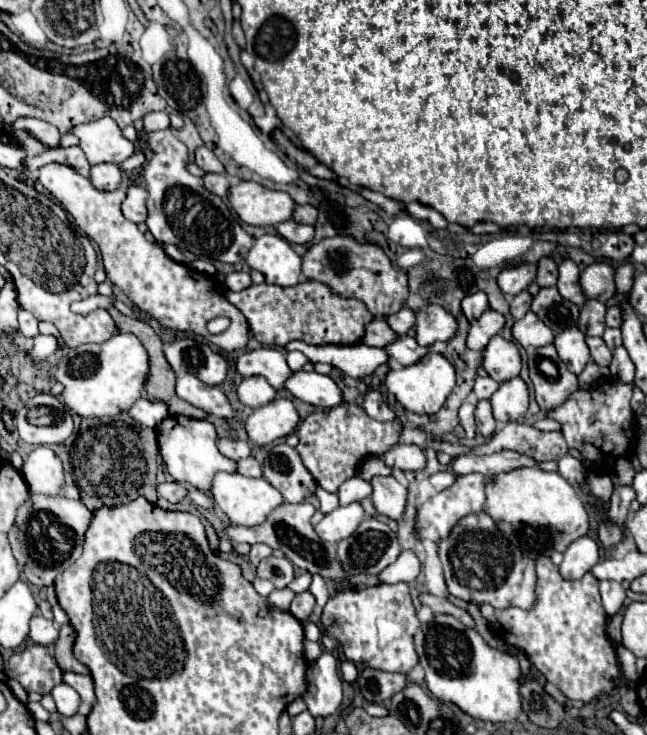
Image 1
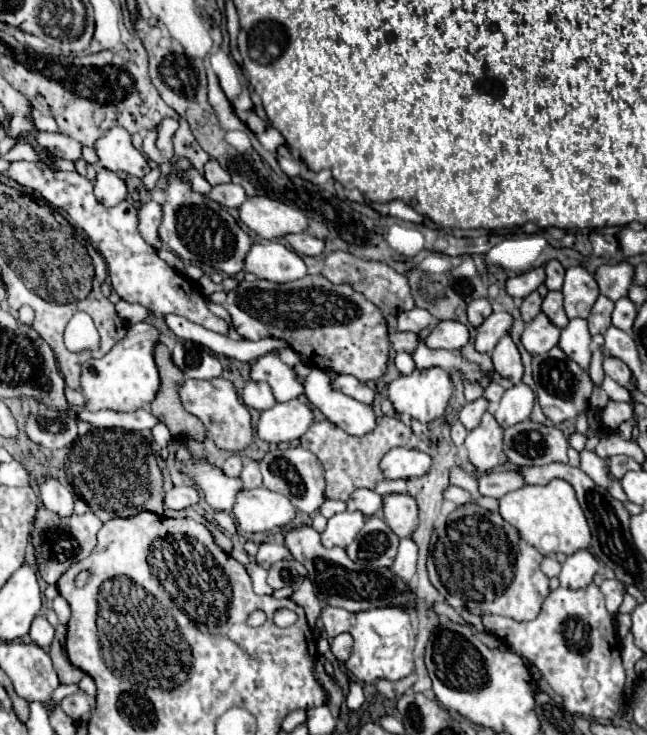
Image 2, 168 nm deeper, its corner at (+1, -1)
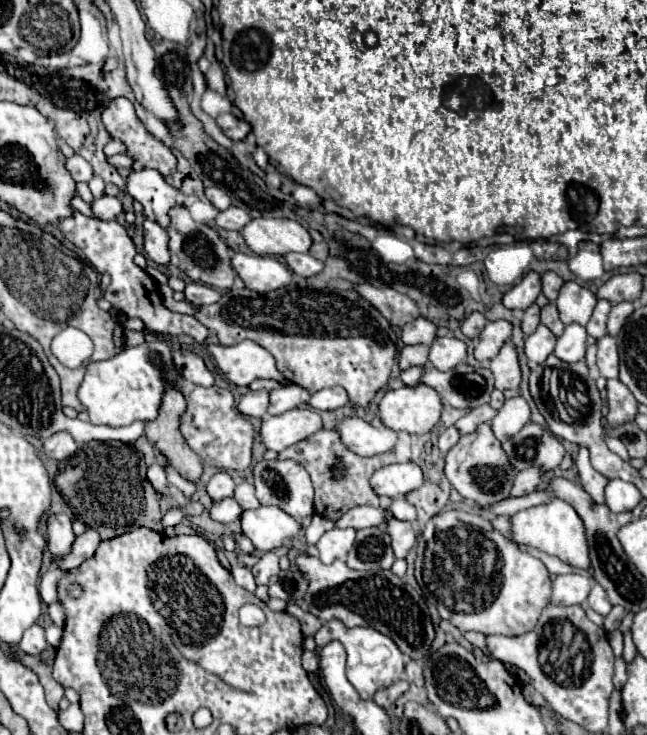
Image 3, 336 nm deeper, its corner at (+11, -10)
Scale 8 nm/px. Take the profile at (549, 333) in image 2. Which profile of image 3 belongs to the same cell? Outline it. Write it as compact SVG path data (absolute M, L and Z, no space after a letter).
M538 325L538 329L532 335L524 337L524 353L534 363L544 363L546 357L554 351L554 345L556 337L546 325Z

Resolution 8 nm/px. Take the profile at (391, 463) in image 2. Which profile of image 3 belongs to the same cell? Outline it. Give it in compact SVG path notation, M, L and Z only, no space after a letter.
M412 461L386 465L386 467L378 469L370 479L372 489L380 497L406 495L406 493L418 489L422 483L424 483L422 469Z

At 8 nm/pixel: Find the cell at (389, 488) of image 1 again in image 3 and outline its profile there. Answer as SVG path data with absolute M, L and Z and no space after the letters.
M390 517L386 521L388 525L388 535L392 539L392 549L396 557L406 557L408 551L412 549L412 545L416 543L416 535L414 535L414 527L410 521L400 521L396 517Z

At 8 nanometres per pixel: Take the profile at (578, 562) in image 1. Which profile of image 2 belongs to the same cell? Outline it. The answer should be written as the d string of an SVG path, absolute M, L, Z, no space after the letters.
M582 550L566 558L558 580L560 580L560 586L578 590L578 588L586 588L588 584L592 584L592 578L598 570L600 570L600 564L596 562L596 558L588 550Z

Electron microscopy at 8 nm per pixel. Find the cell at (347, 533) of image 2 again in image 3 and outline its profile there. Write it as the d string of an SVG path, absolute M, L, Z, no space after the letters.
M330 529L326 531L320 541L316 543L318 551L320 551L320 561L322 563L332 563L334 559L344 559L354 543L354 537L356 537L356 531L354 529Z

